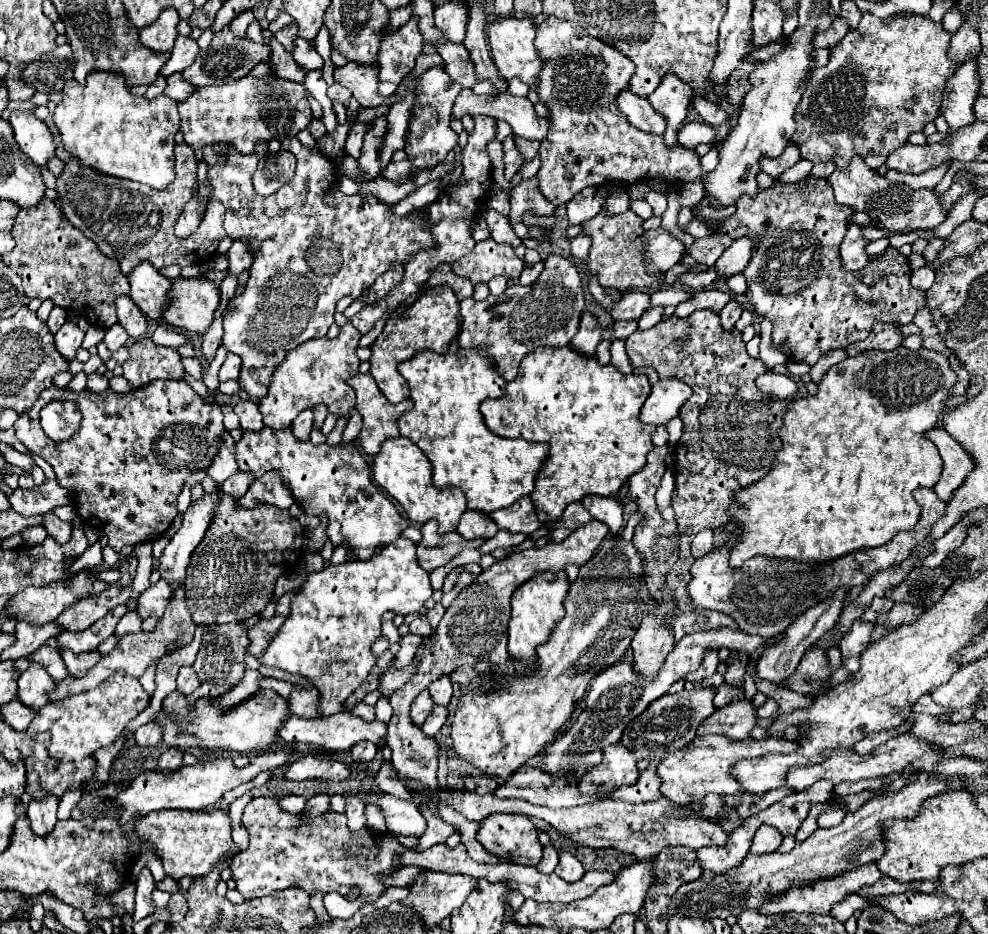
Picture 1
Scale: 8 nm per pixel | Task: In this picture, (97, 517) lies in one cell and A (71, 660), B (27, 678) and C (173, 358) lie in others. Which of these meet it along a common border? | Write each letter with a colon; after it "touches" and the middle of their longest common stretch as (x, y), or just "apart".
A: apart
B: apart
C: touches (158, 379)

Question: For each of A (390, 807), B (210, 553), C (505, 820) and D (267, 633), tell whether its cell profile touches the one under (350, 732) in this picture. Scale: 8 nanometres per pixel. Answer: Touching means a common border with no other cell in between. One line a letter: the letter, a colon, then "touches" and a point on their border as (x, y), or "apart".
A: apart
B: apart
C: apart
D: apart

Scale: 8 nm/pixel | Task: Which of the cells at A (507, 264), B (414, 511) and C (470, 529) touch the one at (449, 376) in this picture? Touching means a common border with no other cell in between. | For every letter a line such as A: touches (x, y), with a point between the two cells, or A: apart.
A: apart
B: touches (431, 470)
C: touches (478, 510)

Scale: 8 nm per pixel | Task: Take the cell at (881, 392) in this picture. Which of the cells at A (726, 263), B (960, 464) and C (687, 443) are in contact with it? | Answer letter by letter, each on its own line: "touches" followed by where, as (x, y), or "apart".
A: apart
B: touches (938, 454)
C: touches (771, 466)

